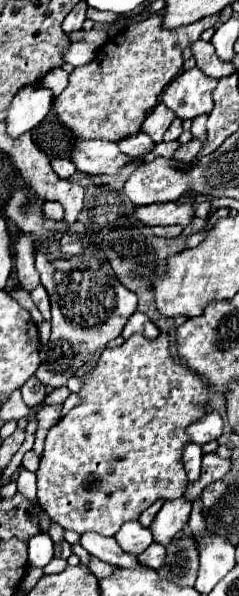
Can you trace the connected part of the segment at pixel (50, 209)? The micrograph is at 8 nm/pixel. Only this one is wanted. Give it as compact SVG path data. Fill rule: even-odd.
M45 203L43 205L43 217L51 221L61 221L63 219L63 209L59 203Z

